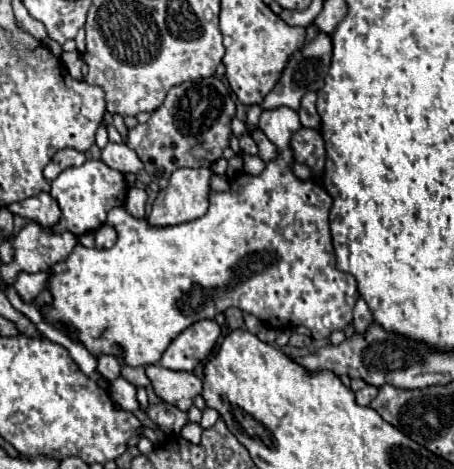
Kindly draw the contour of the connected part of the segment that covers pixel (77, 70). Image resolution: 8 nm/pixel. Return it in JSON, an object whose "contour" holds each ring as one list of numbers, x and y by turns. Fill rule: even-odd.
{"contour":[[78,51,63,52,61,62,66,66,66,69,72,77,78,80,84,80,84,76,81,72,84,61,82,55]]}

